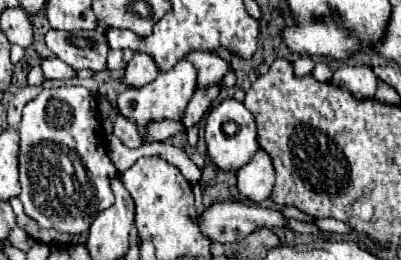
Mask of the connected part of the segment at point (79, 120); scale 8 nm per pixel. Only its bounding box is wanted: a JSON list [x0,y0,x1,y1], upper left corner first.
[20,86,118,234]

